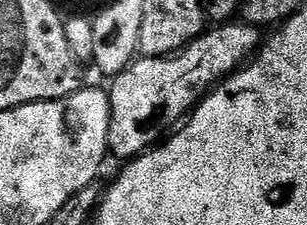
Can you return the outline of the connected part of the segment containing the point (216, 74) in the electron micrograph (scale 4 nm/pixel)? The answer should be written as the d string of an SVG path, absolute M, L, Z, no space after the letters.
M243 20L213 25L167 58L137 57L111 79L108 148L111 157L131 160L151 150L191 114L200 99L218 82L236 73L262 45L262 30Z

